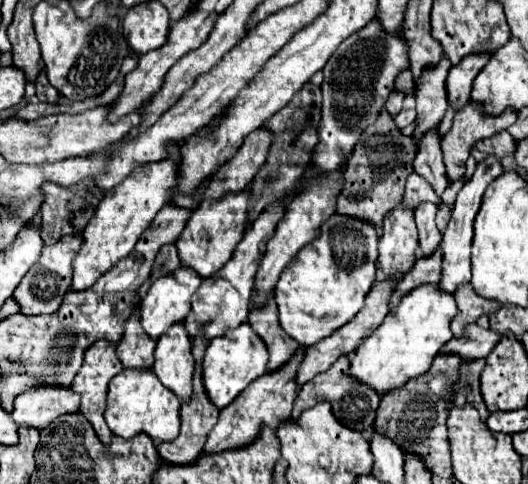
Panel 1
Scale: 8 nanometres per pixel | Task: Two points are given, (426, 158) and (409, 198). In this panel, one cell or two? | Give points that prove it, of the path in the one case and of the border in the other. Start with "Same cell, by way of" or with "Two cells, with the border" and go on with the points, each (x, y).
Two cells, with the border (414, 171), (417, 171), (421, 176), (424, 176), (431, 183), (431, 186), (433, 186), (433, 188), (436, 190), (436, 193), (441, 197)

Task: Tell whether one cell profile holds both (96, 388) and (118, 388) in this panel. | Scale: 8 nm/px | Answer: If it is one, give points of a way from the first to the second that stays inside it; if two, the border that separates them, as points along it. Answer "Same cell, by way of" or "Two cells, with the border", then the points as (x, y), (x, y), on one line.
Two cells, with the border (114, 435), (109, 426), (106, 425), (104, 417), (106, 395), (108, 395), (109, 382), (113, 379), (113, 376), (122, 372), (124, 367)

